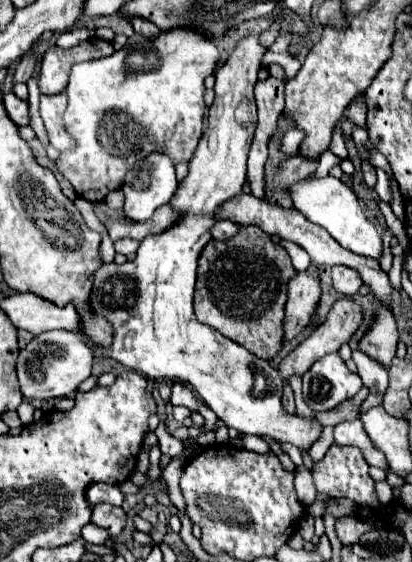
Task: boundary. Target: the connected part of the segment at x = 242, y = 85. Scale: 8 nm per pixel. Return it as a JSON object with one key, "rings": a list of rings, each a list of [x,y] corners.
{"rings":[[[259,34],[245,36],[239,40],[239,44],[235,46],[227,62],[217,70],[215,100],[209,108],[209,126],[205,134],[201,136],[199,146],[189,162],[189,174],[179,182],[179,188],[169,202],[169,206],[173,208],[179,220],[175,220],[175,224],[169,226],[165,232],[147,236],[145,240],[141,240],[133,262],[125,262],[123,266],[117,266],[115,262],[103,264],[95,272],[91,306],[97,314],[105,316],[113,324],[113,346],[111,350],[107,350],[107,356],[143,374],[148,380],[149,394],[152,394],[157,378],[187,382],[203,398],[203,402],[217,414],[217,418],[225,422],[227,428],[235,428],[239,434],[257,434],[257,436],[275,438],[277,442],[291,442],[297,448],[307,450],[319,438],[323,428],[315,418],[309,422],[297,414],[287,414],[283,410],[281,406],[283,382],[277,370],[267,360],[255,356],[241,344],[235,344],[233,340],[225,338],[217,330],[201,324],[193,312],[197,258],[201,256],[201,250],[205,248],[205,244],[213,240],[211,228],[213,224],[219,222],[217,210],[227,200],[243,192],[243,184],[247,178],[247,152],[257,128],[257,108],[253,98],[253,86],[257,82],[257,74],[259,74],[265,52],[267,48],[259,42]]]}

